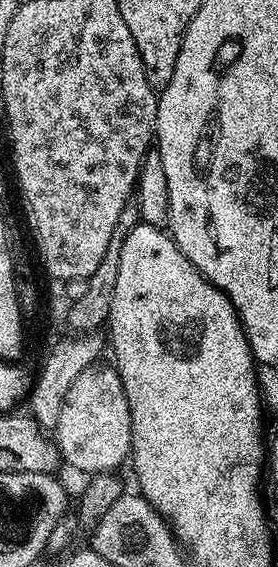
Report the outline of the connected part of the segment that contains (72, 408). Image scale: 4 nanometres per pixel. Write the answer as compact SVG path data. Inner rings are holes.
M96 365L86 367L69 385L69 393L65 393L65 405L61 405L61 417L53 428L53 438L59 447L62 462L67 463L75 471L84 471L84 476L100 475L102 471L114 472L128 462L131 454L131 414L129 401L125 397L125 389L121 385L121 377L114 366Z

